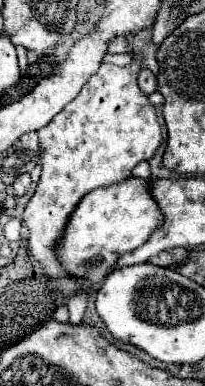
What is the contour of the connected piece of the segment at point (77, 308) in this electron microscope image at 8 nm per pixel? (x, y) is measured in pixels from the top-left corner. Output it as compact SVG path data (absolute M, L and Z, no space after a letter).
M87 295L86 296L75 296L72 297L68 303L67 307L69 310L69 315L70 315L70 323L72 325L78 325L81 323L85 309L87 307L86 300L87 300Z

